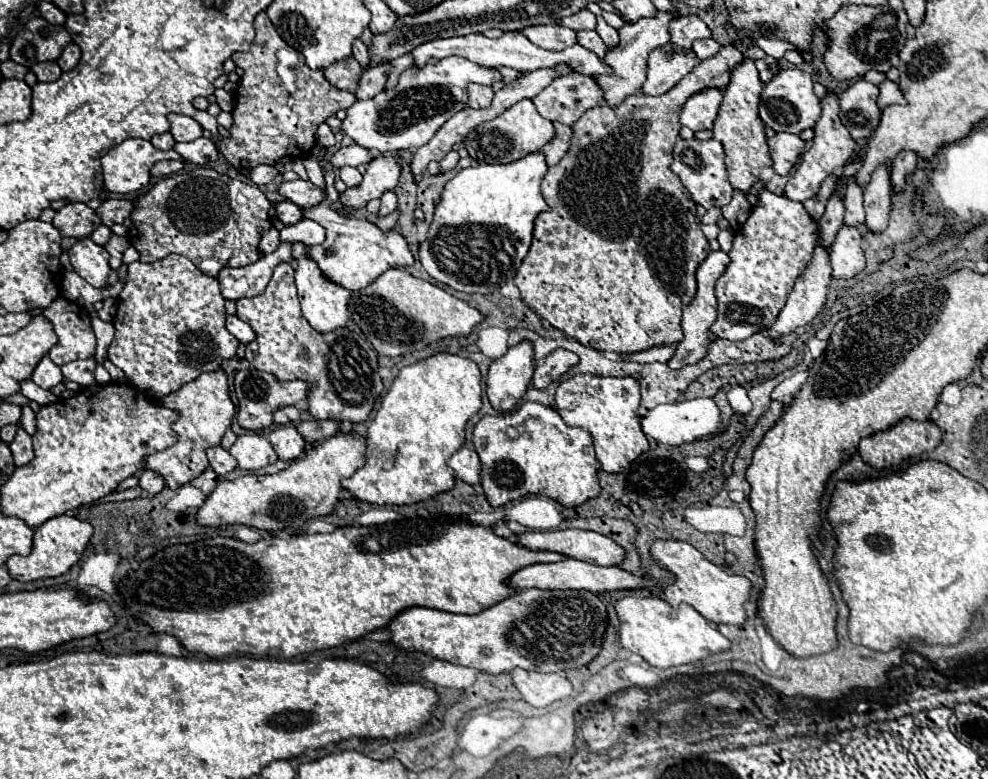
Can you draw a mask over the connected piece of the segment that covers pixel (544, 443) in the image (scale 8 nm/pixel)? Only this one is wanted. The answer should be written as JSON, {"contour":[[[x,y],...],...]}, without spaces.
{"contour":[[[525,401],[515,411],[485,415],[473,429],[473,445],[481,459],[481,485],[491,507],[523,499],[525,493],[545,495],[563,507],[579,507],[601,493],[591,433],[569,427],[553,407]]]}

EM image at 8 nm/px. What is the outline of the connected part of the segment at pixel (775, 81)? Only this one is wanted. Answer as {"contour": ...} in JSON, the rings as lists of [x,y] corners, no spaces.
{"contour":[[[785,69],[777,73],[761,91],[759,117],[767,127],[785,133],[801,133],[803,129],[813,127],[821,117],[821,107],[819,107],[819,99],[813,93],[811,75],[801,69]]]}

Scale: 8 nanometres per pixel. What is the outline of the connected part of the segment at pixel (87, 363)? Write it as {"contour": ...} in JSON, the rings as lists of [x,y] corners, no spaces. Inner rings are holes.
{"contour":[[[89,357],[85,361],[71,361],[61,366],[64,379],[75,379],[79,385],[93,385],[93,369],[95,369],[97,361],[95,357]]]}

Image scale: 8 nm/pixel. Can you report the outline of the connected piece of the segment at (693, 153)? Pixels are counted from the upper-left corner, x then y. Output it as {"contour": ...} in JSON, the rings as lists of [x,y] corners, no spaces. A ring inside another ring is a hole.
{"contour":[[[695,137],[677,139],[675,149],[673,149],[671,171],[681,179],[681,185],[689,191],[691,199],[697,205],[711,209],[711,207],[723,207],[731,201],[733,189],[729,187],[729,181],[727,181],[727,171],[723,163],[723,147],[715,139],[707,139],[707,141],[699,141]]]}

